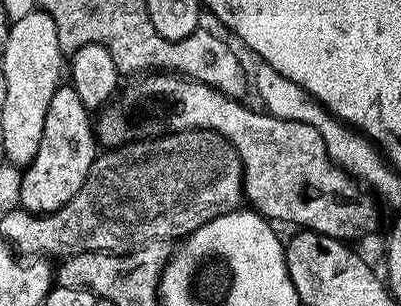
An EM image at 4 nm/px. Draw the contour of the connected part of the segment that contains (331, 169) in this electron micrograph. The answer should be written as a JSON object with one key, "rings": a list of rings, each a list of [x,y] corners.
{"rings":[[[151,71],[146,75],[136,76],[134,79],[122,86],[116,92],[115,96],[98,110],[97,116],[93,121],[93,132],[97,138],[98,144],[103,147],[118,147],[121,145],[129,145],[132,141],[145,141],[153,137],[161,137],[169,133],[181,133],[190,131],[192,129],[208,129],[214,133],[220,133],[221,136],[227,140],[235,149],[241,163],[243,164],[243,196],[246,204],[250,206],[254,212],[267,218],[272,223],[280,223],[279,221],[288,221],[289,224],[295,225],[291,227],[298,227],[299,229],[311,229],[315,233],[321,235],[329,235],[338,241],[345,241],[348,243],[355,243],[358,237],[367,237],[370,233],[375,233],[379,229],[379,205],[380,202],[360,182],[354,180],[349,173],[344,173],[327,153],[325,147],[325,139],[321,139],[321,131],[317,131],[317,127],[313,127],[304,121],[286,121],[280,117],[273,117],[266,111],[260,111],[258,108],[250,109],[249,106],[243,105],[242,100],[226,97],[221,91],[217,91],[213,87],[209,87],[200,81],[192,81],[190,77],[180,77],[177,73],[164,73],[162,71]]]}

